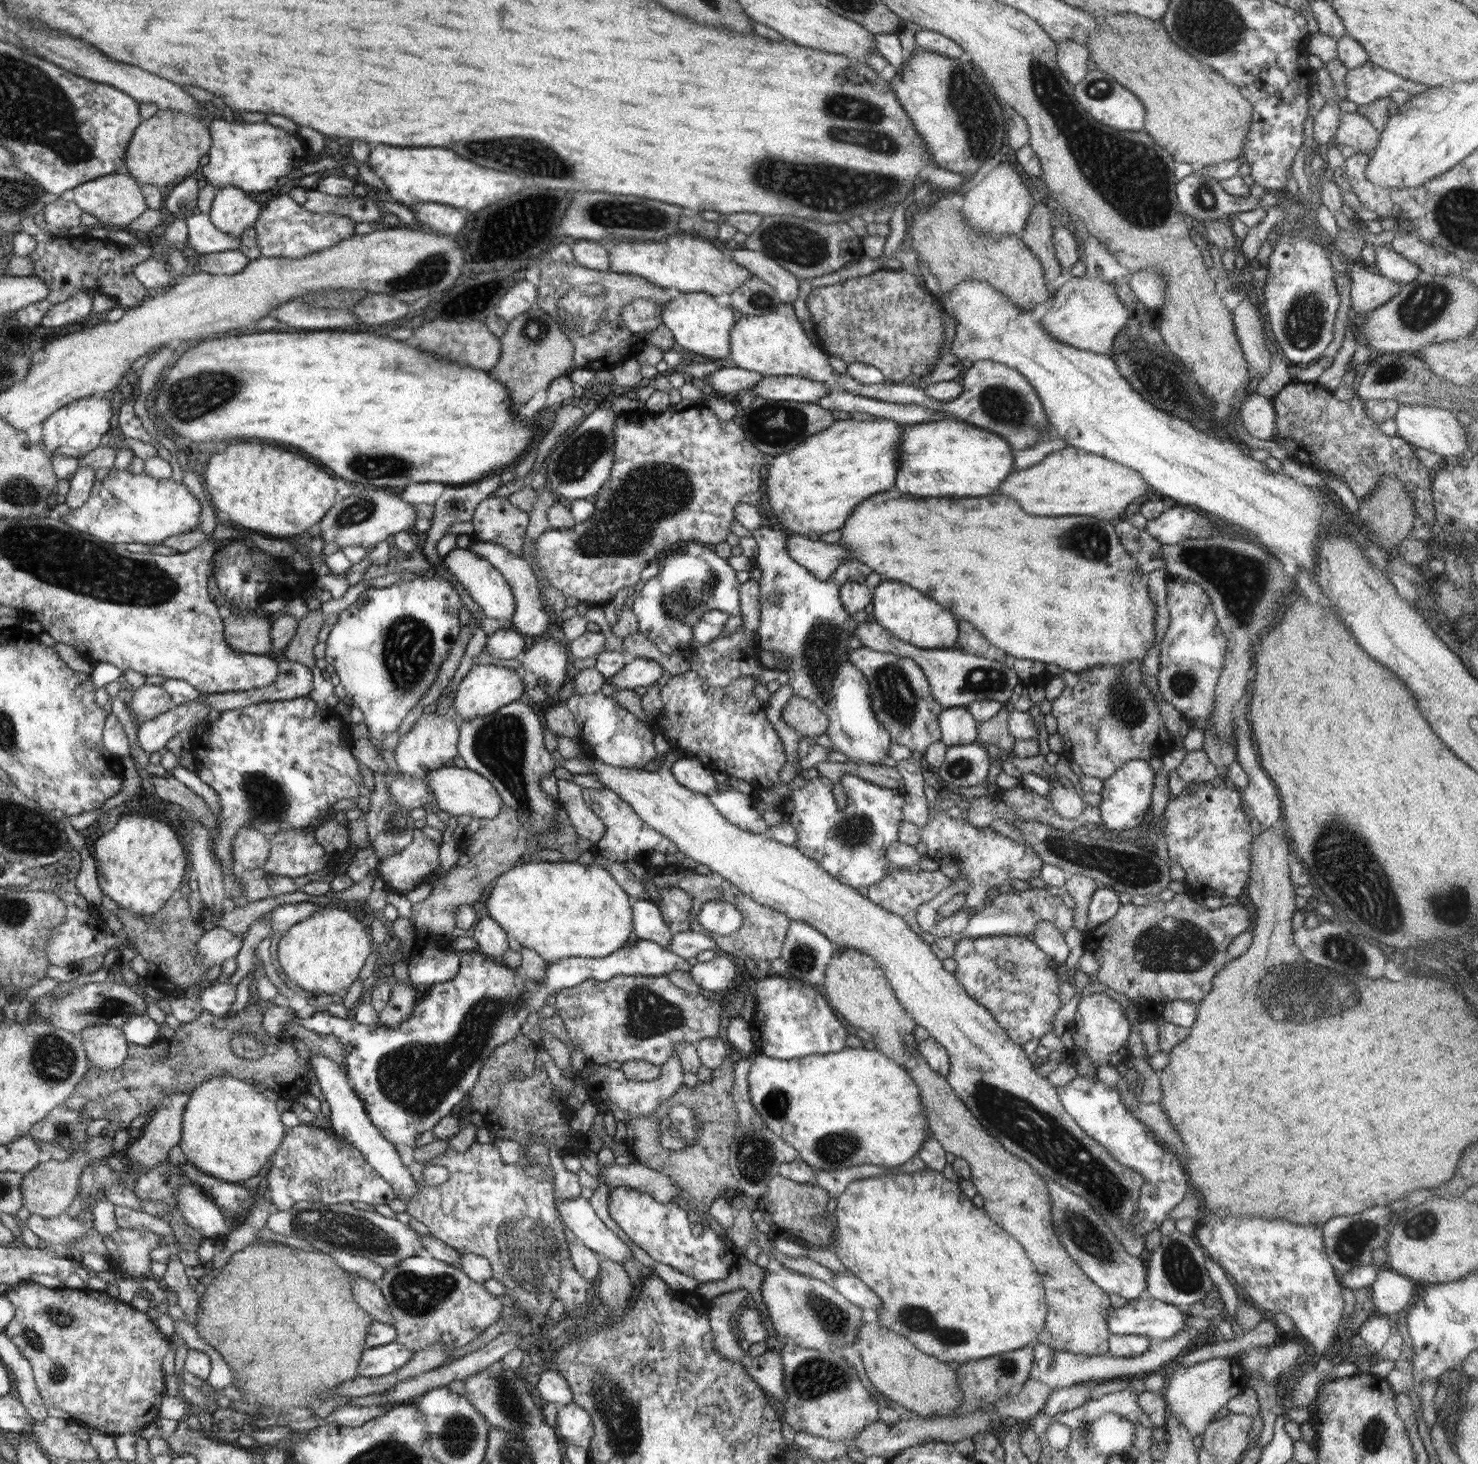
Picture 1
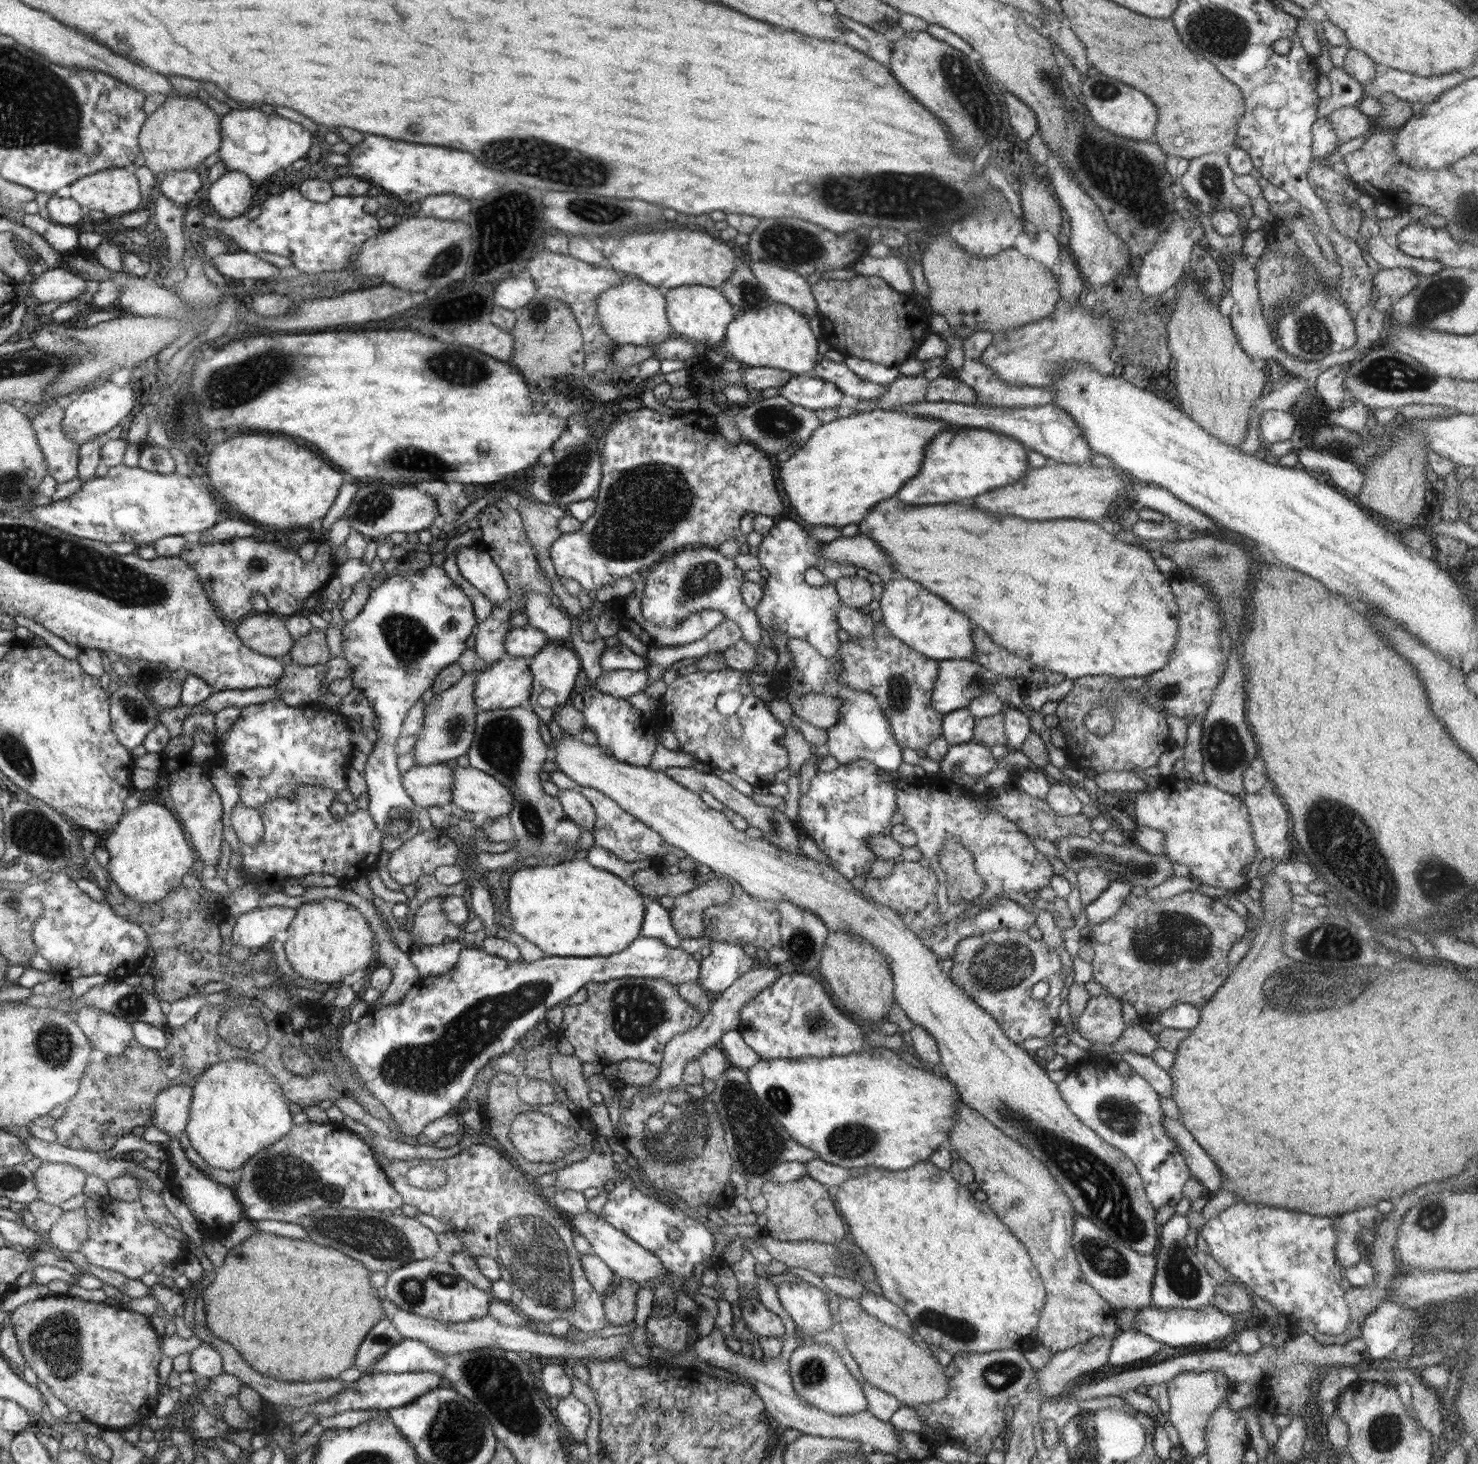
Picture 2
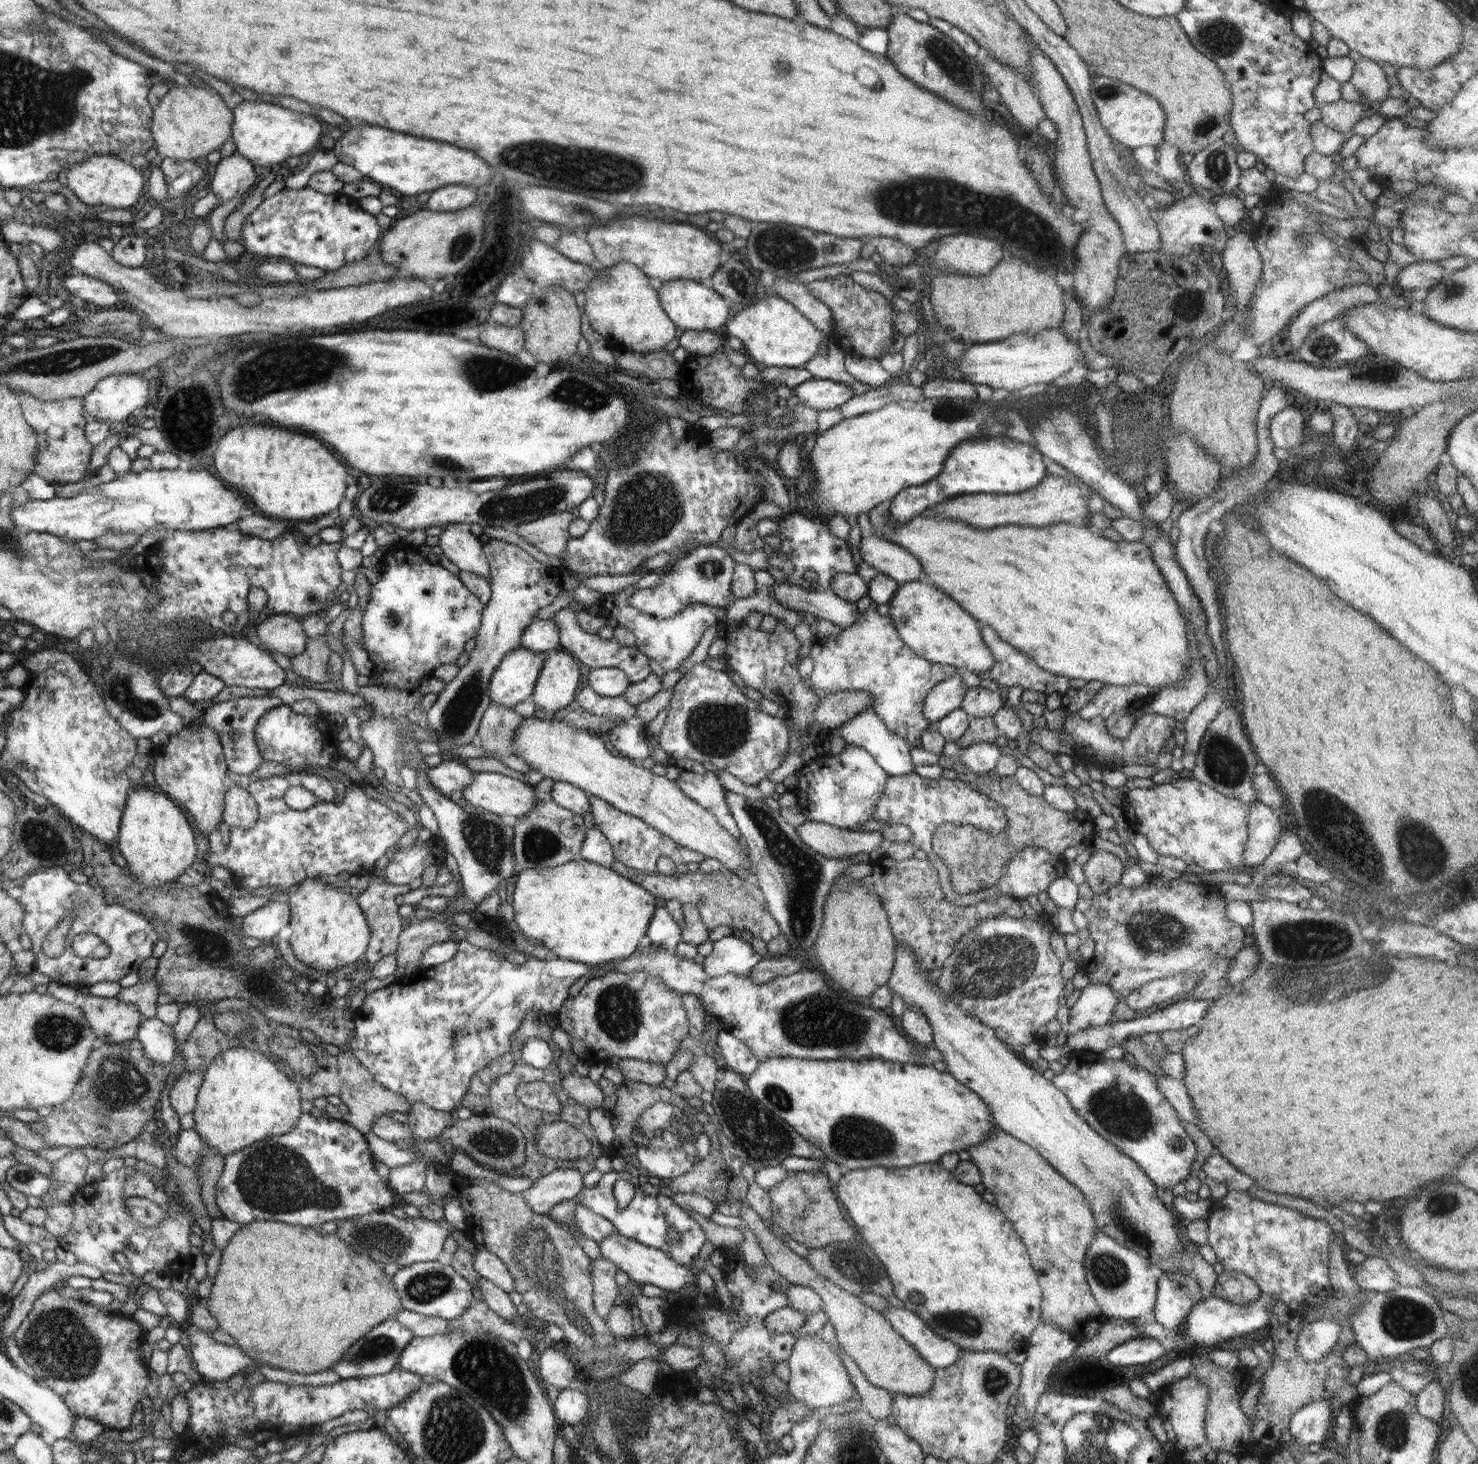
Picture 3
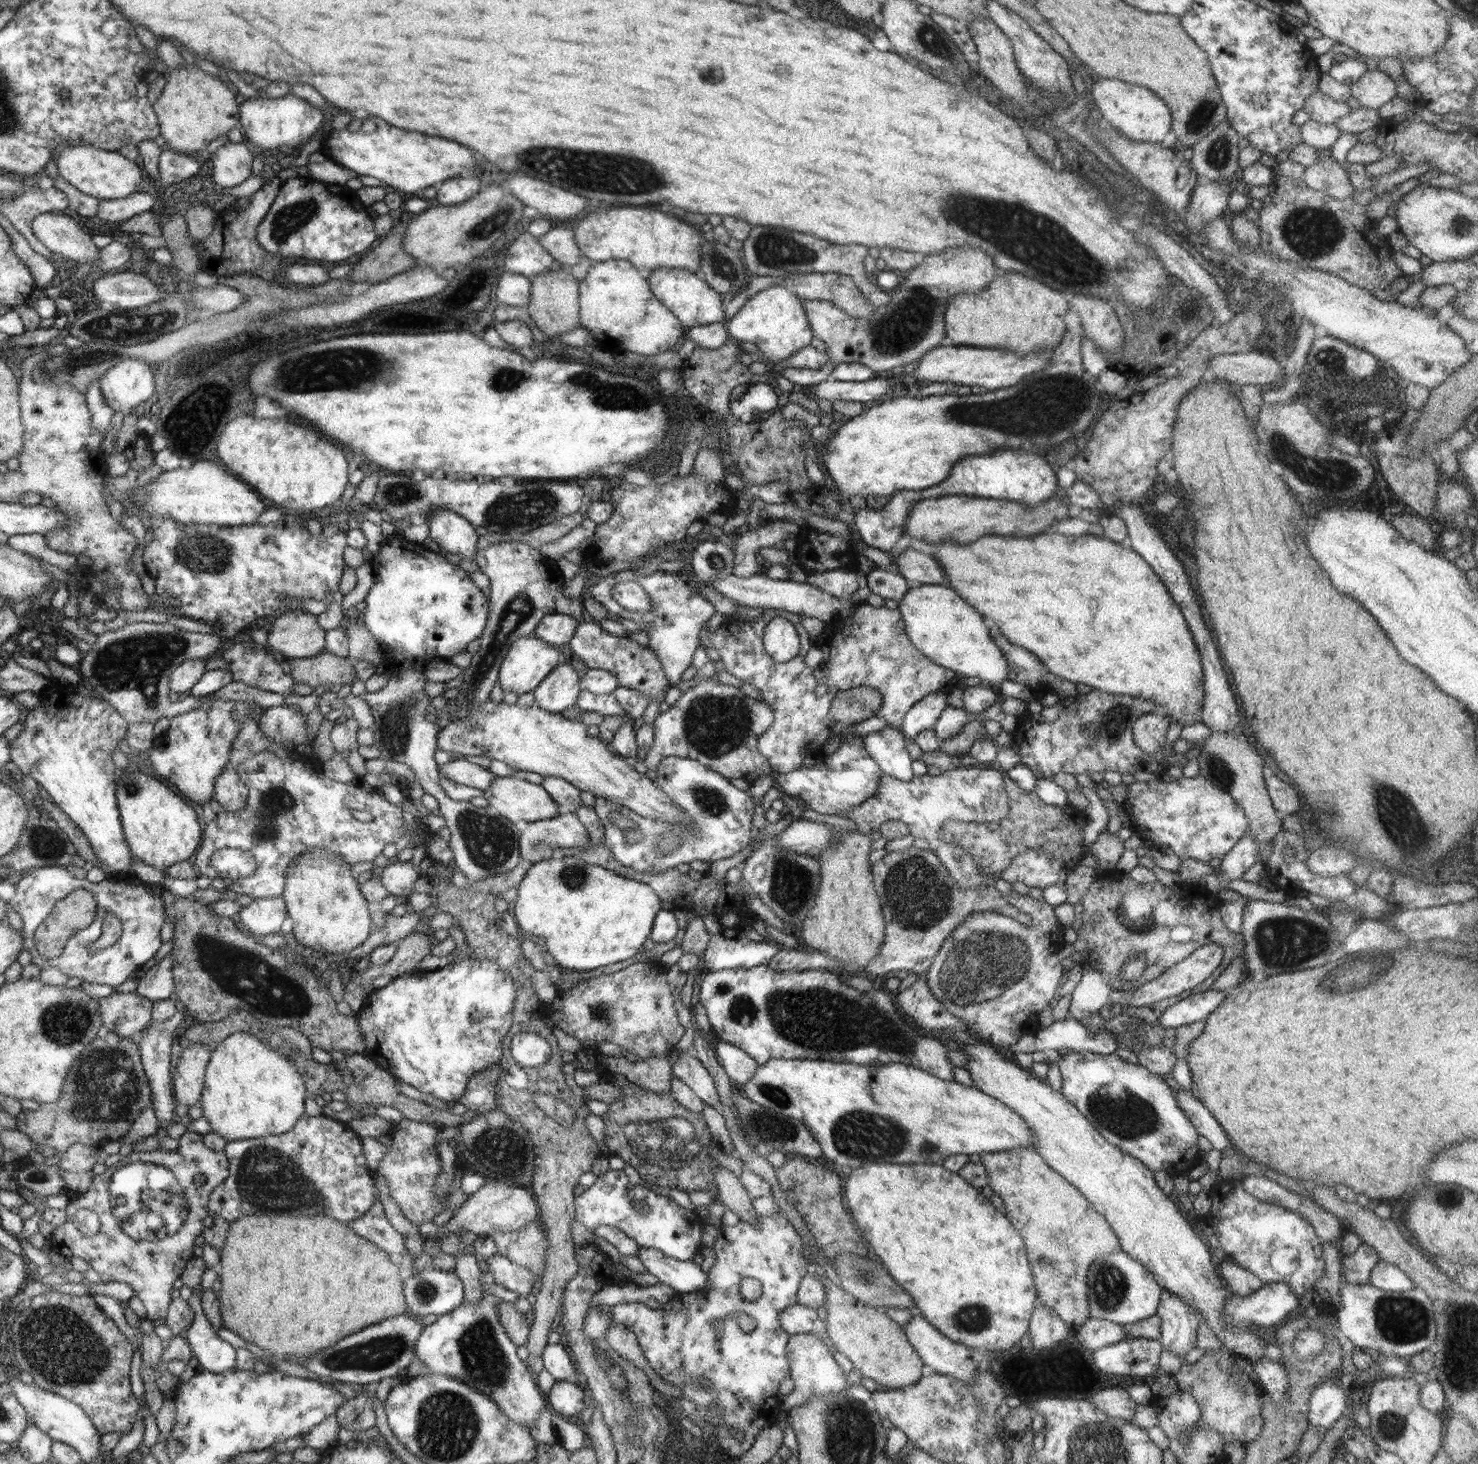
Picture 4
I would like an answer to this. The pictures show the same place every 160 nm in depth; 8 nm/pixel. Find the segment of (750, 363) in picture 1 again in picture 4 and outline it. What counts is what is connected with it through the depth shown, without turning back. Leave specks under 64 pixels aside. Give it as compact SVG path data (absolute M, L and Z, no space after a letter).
M777 284L755 295L750 295L748 302L726 322L731 338L739 342L753 342L762 352L763 358L782 366L793 354L812 346L815 339L810 328L801 298L796 296L788 284Z

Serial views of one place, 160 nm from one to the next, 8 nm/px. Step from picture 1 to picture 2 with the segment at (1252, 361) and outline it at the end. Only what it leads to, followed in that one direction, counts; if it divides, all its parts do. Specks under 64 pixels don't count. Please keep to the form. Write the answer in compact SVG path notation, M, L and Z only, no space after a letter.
M1240 256L1240 258L1236 258L1232 262L1234 276L1232 276L1232 282L1230 282L1230 288L1232 288L1230 294L1234 296L1236 306L1232 307L1229 319L1244 352L1257 361L1257 363L1261 364L1266 358L1275 357L1280 347L1274 342L1272 326L1266 322L1267 314L1264 312L1264 308L1260 306L1261 298L1258 296L1259 290L1256 290L1257 270L1244 260L1246 257L1248 256Z

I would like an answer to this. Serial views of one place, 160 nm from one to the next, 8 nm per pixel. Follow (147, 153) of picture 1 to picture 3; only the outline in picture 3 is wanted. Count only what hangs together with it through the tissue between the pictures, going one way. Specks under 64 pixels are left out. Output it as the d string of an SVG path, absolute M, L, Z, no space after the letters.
M170 83L170 89L162 97L162 101L155 106L155 120L152 124L152 140L155 141L155 148L158 154L158 160L173 159L174 161L196 161L200 156L206 156L214 150L219 150L222 144L226 143L232 136L232 124L235 122L233 110L222 102L218 96L218 91L207 87L197 87L190 84L186 86Z

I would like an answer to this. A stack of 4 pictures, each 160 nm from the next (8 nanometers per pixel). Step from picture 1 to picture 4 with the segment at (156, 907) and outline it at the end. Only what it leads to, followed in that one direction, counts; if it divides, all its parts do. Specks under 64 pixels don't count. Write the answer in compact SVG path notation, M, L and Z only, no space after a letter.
M136 764L128 768L122 768L124 778L121 784L117 781L117 796L119 803L119 812L122 814L123 832L126 834L128 846L131 848L132 856L138 861L144 862L144 865L153 867L160 871L166 871L168 867L176 865L176 862L188 860L198 846L201 846L202 838L201 824L198 824L198 816L194 812L194 808L190 803L184 802L182 795L178 796L176 792L172 792L169 786L164 786L162 782L148 778L142 771L136 770Z

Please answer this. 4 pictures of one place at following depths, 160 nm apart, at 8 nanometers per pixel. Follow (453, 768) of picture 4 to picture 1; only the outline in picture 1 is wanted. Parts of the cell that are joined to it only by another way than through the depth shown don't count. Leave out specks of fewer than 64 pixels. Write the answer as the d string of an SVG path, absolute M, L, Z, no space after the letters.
M401 775L389 783L388 792L396 806L410 811L435 802L434 795L429 791L425 778Z

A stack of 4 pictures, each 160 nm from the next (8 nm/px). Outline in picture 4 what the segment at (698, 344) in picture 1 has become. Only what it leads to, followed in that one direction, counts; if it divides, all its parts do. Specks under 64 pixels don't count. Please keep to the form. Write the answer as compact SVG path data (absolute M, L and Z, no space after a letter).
M661 266L645 275L651 285L651 291L662 301L685 327L702 326L724 320L726 298L707 283L704 278L689 270L666 268Z

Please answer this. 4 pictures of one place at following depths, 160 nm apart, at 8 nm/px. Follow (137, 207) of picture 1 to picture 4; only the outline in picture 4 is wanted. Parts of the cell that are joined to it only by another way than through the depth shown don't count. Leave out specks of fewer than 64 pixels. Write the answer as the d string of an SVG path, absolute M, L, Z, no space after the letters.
M92 145L64 148L57 161L59 176L74 188L98 198L98 200L118 200L135 192L140 192L140 182L144 180L138 164L128 160L119 152L108 152Z

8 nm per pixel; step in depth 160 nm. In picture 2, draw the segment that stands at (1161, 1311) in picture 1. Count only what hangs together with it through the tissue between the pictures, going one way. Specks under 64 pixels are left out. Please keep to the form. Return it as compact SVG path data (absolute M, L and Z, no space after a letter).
M1213 1303L1204 1308L1190 1310L1187 1308L1158 1308L1152 1304L1137 1311L1135 1326L1138 1331L1153 1340L1169 1346L1207 1346L1217 1339L1228 1338L1230 1332L1234 1331L1234 1316L1237 1314L1226 1314L1218 1310Z

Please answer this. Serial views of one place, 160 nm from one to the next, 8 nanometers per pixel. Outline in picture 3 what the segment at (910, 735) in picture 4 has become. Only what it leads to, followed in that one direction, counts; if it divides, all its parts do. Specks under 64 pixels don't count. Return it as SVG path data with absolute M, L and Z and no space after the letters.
M962 671L940 681L924 699L922 714L935 727L953 710L960 709L969 687L962 679Z

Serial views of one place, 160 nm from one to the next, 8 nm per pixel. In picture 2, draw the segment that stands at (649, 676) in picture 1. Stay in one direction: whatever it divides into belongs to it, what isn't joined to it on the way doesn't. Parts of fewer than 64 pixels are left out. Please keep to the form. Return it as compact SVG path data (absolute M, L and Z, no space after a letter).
M620 670L603 672L594 682L594 687L606 694L627 699L647 688L648 671Z

